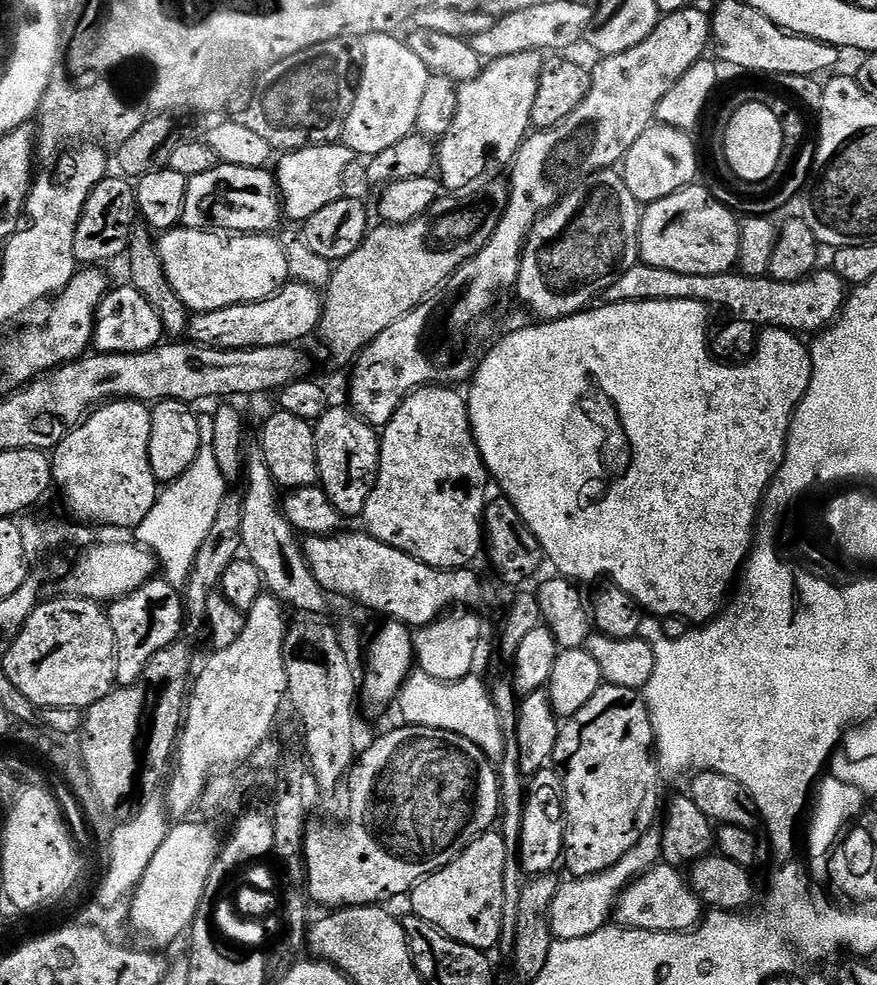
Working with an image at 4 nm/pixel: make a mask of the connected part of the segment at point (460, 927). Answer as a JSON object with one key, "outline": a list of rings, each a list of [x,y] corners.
{"outline":[[[489,830],[481,834],[454,862],[419,880],[410,893],[411,915],[430,922],[451,940],[492,950],[499,945],[504,909],[504,867],[510,853],[499,831]]]}

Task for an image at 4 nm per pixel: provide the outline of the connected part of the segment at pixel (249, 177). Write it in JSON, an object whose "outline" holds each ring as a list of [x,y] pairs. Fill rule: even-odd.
{"outline":[[[217,163],[206,174],[188,177],[185,228],[219,230],[224,234],[268,234],[282,220],[282,201],[276,177],[268,168],[247,168]]]}

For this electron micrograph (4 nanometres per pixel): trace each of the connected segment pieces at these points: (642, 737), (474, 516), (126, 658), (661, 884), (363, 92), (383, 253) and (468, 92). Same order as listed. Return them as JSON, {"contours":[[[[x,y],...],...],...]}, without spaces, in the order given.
{"contours":[[[[601,683],[594,698],[590,698],[590,702],[586,702],[586,706],[582,706],[582,710],[578,710],[578,714],[571,716],[561,727],[559,747],[568,755],[568,765],[564,768],[564,784],[562,780],[562,864],[572,871],[573,877],[596,876],[602,870],[617,864],[658,820],[662,773],[654,755],[652,723],[643,695],[634,688]]],[[[429,386],[418,388],[406,397],[398,406],[395,414],[390,418],[390,422],[383,425],[382,435],[380,436],[380,471],[376,474],[376,485],[372,488],[370,498],[364,507],[362,517],[363,527],[369,536],[373,536],[378,542],[390,546],[394,550],[402,550],[410,554],[418,562],[426,566],[435,568],[466,568],[473,562],[472,559],[482,552],[482,517],[484,514],[484,505],[488,484],[490,488],[490,477],[487,468],[484,466],[484,460],[480,457],[480,451],[475,440],[472,439],[472,427],[468,421],[468,402],[463,395],[460,396],[455,387],[452,386]]],[[[163,578],[147,580],[129,596],[122,596],[107,609],[108,621],[114,634],[116,647],[116,684],[132,684],[146,668],[146,662],[166,646],[175,643],[184,626],[186,605],[177,585]]],[[[661,862],[624,887],[616,900],[614,920],[621,928],[637,928],[643,932],[690,932],[701,923],[700,911],[702,911],[700,898],[692,891],[685,873],[679,868],[671,868],[669,864]]],[[[371,32],[363,37],[362,67],[342,137],[342,143],[357,157],[371,158],[382,154],[382,150],[390,150],[394,142],[402,142],[402,138],[416,132],[418,106],[422,103],[430,73],[422,58],[398,37],[391,32]]],[[[508,194],[498,196],[497,218],[490,218],[488,226],[476,234],[468,244],[446,254],[430,254],[416,234],[405,224],[381,223],[364,237],[362,246],[335,265],[328,293],[323,293],[324,313],[320,315],[318,337],[328,347],[328,356],[336,364],[351,365],[365,346],[390,322],[398,322],[402,314],[414,310],[439,290],[495,234],[498,222],[508,205]]],[[[533,50],[518,54],[501,54],[497,60],[492,60],[489,64],[487,61],[474,80],[465,80],[459,85],[452,125],[438,144],[438,179],[445,189],[464,190],[464,187],[467,189],[475,185],[489,171],[488,163],[492,159],[505,162],[516,159],[516,151],[532,128],[534,98],[538,94],[538,82],[542,71],[542,59],[540,60],[538,53],[539,51]]]]}

